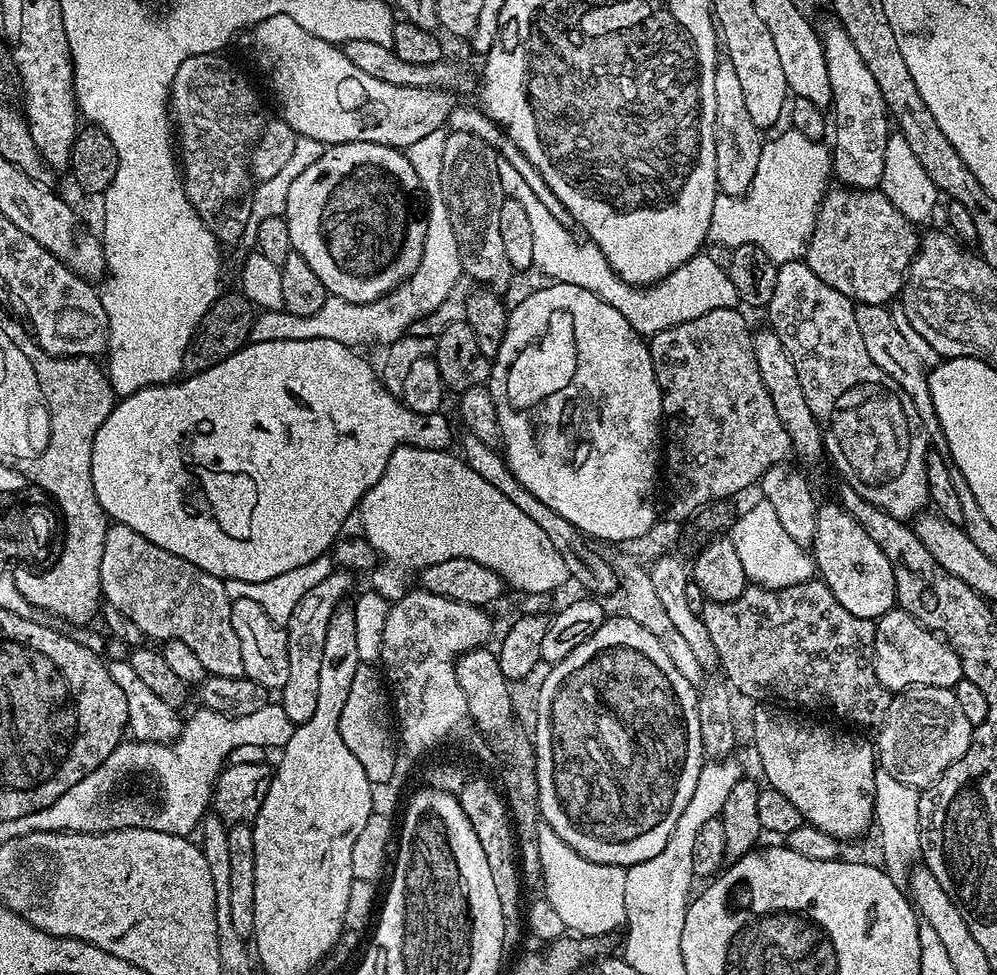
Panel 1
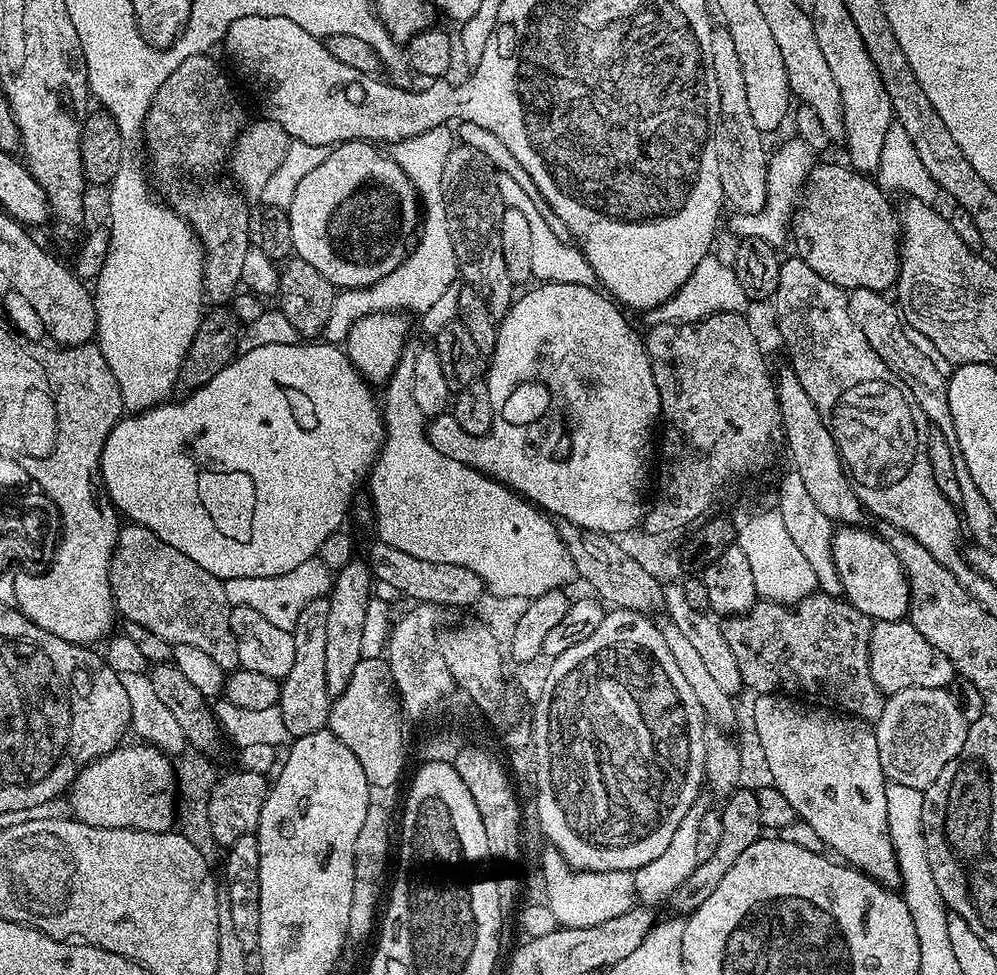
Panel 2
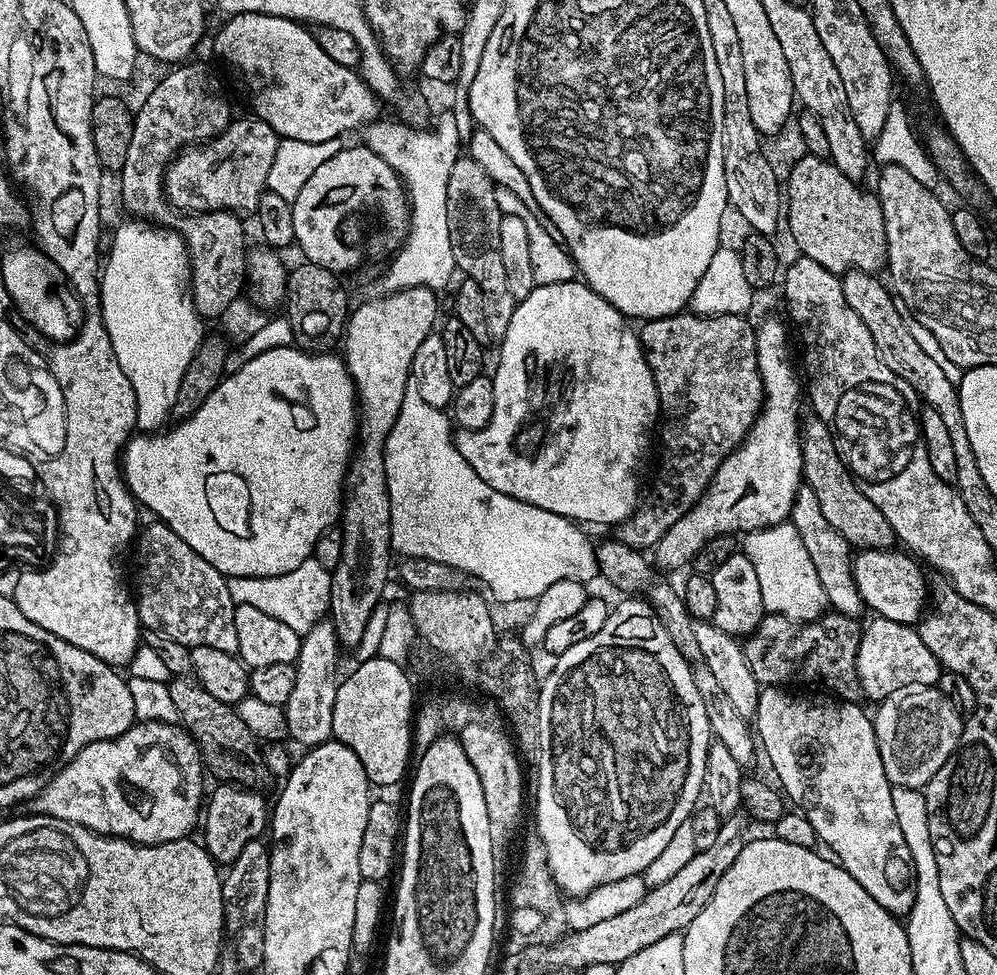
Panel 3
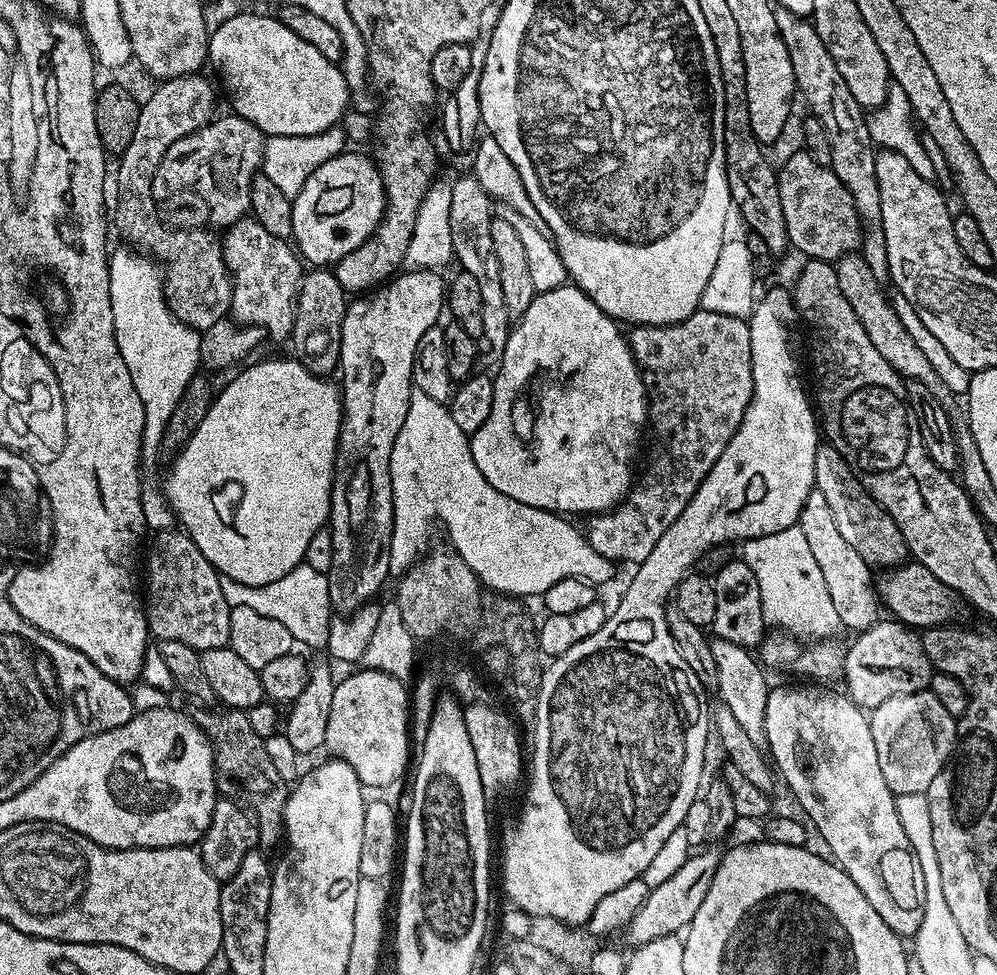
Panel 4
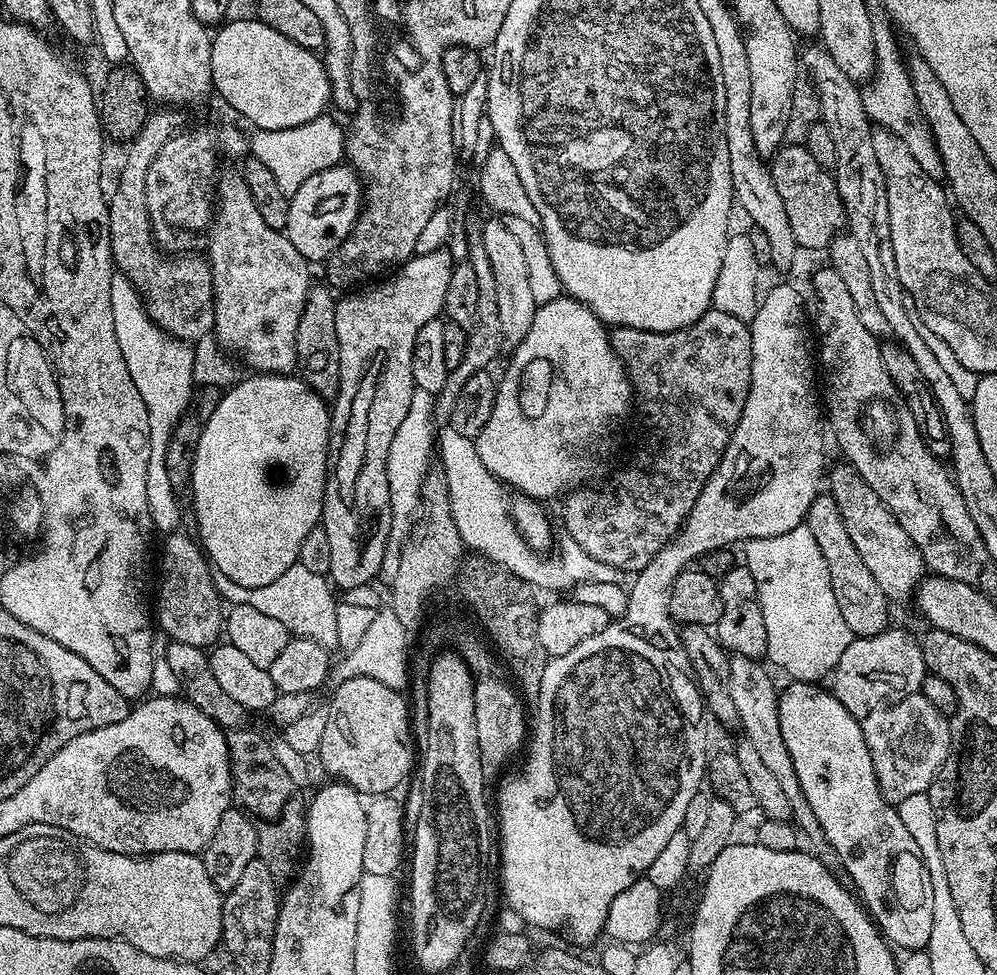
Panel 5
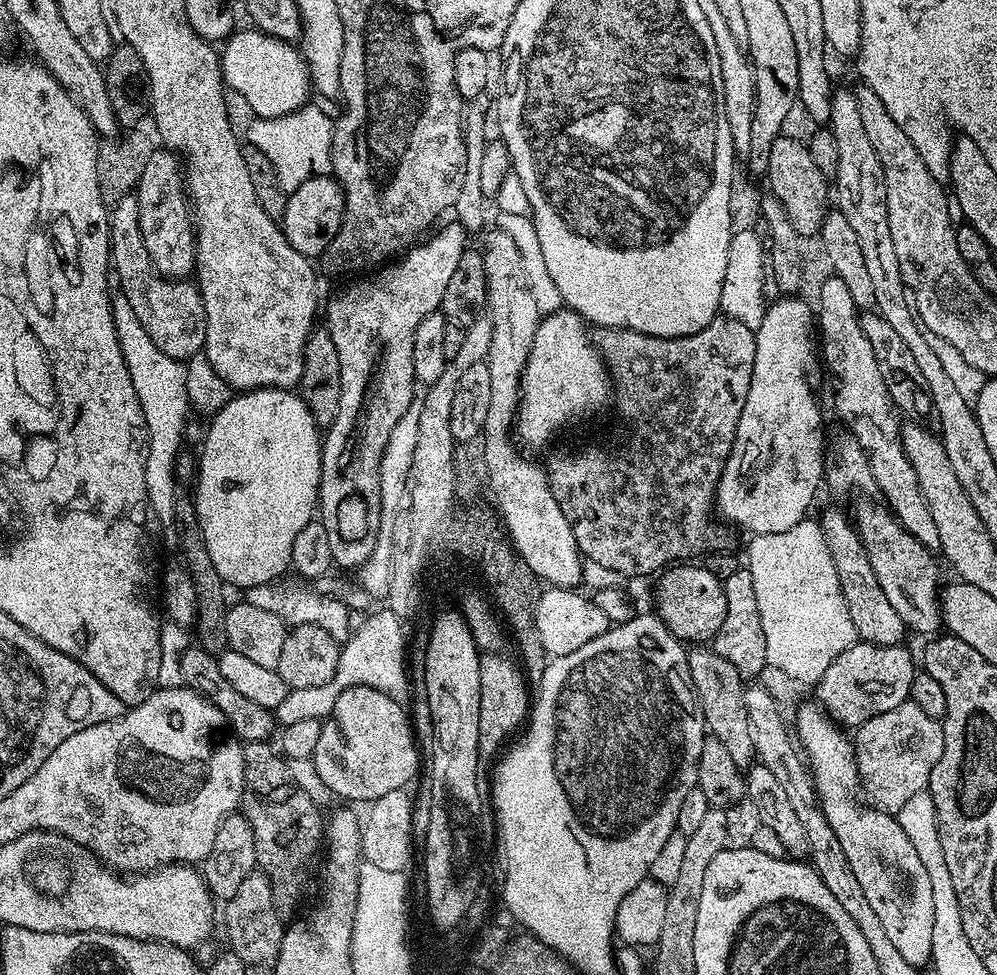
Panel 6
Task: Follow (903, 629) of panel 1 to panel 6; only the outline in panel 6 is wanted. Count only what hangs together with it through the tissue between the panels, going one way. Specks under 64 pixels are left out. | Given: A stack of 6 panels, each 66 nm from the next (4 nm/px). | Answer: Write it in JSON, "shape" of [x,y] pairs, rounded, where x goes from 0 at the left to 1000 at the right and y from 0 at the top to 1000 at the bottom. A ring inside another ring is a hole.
{"shape":[[[866,658],[855,661],[832,679],[832,687],[828,687],[822,701],[817,703],[817,717],[829,733],[851,749],[862,747],[889,728],[897,728],[897,724],[912,717],[913,704],[921,688],[920,678],[919,681],[915,678],[914,671],[907,664],[906,659],[893,663]]]}

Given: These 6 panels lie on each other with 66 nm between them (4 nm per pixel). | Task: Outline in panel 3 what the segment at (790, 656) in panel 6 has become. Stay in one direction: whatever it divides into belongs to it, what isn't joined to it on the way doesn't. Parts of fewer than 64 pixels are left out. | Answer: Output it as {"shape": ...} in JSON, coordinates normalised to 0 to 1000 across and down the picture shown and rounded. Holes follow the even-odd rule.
{"shape":[[[787,535],[774,537],[771,542],[759,542],[757,546],[749,547],[745,554],[744,565],[752,572],[752,576],[756,576],[756,585],[760,589],[767,629],[787,632],[799,638],[819,636],[821,632],[826,631],[831,623],[828,605],[824,605],[824,597],[820,597],[820,585],[816,585],[816,576],[812,576],[812,568],[808,560],[804,560],[804,552],[796,538]]]}

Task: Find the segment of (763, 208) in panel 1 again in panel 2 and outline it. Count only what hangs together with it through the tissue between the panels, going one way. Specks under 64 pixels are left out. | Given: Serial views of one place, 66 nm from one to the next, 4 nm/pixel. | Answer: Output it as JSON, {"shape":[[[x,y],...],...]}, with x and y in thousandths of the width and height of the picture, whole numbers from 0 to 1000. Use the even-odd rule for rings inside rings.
{"shape":[[[801,142],[793,143],[788,145],[779,156],[773,157],[770,166],[770,202],[765,216],[763,218],[743,217],[735,221],[734,234],[739,238],[739,243],[764,244],[764,248],[772,248],[775,252],[782,252],[789,242],[791,245],[796,218],[803,207],[811,177],[816,171],[814,156],[810,153],[813,151]]]}

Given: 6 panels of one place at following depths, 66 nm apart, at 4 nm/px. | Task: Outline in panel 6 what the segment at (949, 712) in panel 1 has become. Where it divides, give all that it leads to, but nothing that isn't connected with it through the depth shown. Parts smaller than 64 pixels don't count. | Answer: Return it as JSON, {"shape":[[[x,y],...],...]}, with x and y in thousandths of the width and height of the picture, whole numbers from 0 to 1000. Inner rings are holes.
{"shape":[[[915,717],[897,724],[897,728],[889,728],[868,743],[863,744],[857,751],[857,766],[859,769],[859,790],[863,795],[865,816],[875,829],[882,833],[898,835],[909,827],[909,822],[919,812],[930,809],[931,799],[941,782],[945,777],[947,764],[947,745],[944,739],[933,736]]]}

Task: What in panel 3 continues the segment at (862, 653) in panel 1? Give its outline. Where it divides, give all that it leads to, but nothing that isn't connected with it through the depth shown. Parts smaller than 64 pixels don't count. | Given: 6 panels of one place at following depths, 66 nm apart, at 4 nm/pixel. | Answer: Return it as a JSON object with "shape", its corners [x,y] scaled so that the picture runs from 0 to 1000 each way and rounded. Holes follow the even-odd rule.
{"shape":[[[834,626],[809,638],[767,630],[744,664],[752,687],[756,687],[756,695],[764,704],[819,702],[836,715],[859,720],[865,714],[859,682],[864,647],[865,640],[860,633]]]}

